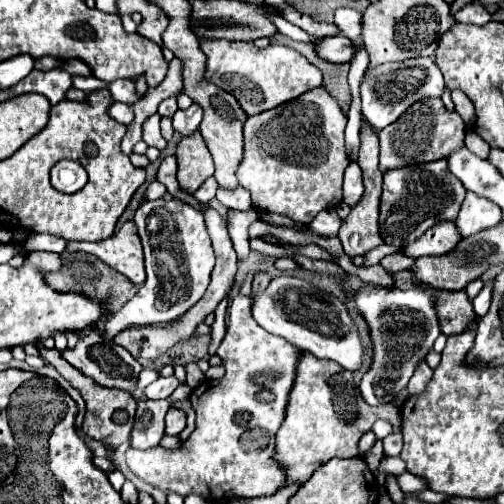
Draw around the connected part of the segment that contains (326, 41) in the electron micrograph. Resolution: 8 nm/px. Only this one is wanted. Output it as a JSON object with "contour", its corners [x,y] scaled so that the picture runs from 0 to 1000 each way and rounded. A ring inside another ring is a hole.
{"contour":[[[657,71],[657,75],[641,75],[625,87],[629,103],[637,115],[665,123],[665,127],[681,127],[681,123],[696,123],[696,115],[704,111],[704,91],[700,83],[692,83],[692,75],[685,71]]]}

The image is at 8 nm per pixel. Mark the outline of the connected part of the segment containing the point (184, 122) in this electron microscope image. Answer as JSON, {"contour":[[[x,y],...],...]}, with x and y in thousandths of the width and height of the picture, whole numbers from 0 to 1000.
{"contour":[[[379,206],[371,218],[351,218],[343,226],[343,254],[347,254],[347,262],[355,262],[359,270],[387,266],[395,258],[399,230],[403,230],[403,218],[391,206]]]}

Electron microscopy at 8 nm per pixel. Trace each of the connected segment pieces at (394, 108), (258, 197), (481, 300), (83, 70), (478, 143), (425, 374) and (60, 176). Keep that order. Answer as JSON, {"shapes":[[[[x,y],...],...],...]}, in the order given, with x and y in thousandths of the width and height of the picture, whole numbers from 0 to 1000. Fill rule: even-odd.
{"shapes":[[[[812,115],[804,123],[768,123],[764,131],[728,135],[716,163],[716,222],[724,238],[760,258],[784,242],[819,202],[847,190],[875,190],[883,175],[879,151],[855,115]]],[[[637,171],[613,179],[589,198],[577,198],[542,218],[490,234],[482,246],[486,306],[478,325],[470,329],[470,357],[474,357],[474,369],[498,381],[502,413],[546,421],[597,444],[617,444],[617,437],[637,417],[665,413],[677,401],[681,341],[696,325],[685,302],[685,278],[681,278],[685,246],[688,246],[688,234],[677,222],[669,198]]],[[[958,571],[942,591],[937,595],[938,611],[950,627],[962,627],[966,615],[970,615],[970,603],[974,603],[974,575],[978,571]]],[[[161,119],[125,123],[125,139],[137,143],[141,151],[181,151],[181,135],[173,127],[165,127]]],[[[927,262],[927,270],[923,270],[923,290],[927,290],[935,302],[942,302],[946,310],[954,310],[954,313],[966,313],[966,310],[970,310],[970,286],[966,286],[954,270],[946,270],[942,262]]],[[[835,718],[835,726],[831,726],[831,730],[827,730],[827,738],[819,742],[819,750],[812,754],[812,766],[808,766],[812,782],[815,782],[815,786],[835,782],[835,778],[843,774],[847,758],[855,754],[855,746],[859,746],[859,734],[855,734],[843,718]]],[[[117,317],[101,333],[101,365],[125,385],[145,385],[145,381],[157,381],[173,365],[173,345],[153,321]]]]}

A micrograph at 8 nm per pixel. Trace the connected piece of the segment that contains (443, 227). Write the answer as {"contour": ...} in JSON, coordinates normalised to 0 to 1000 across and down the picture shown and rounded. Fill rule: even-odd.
{"contour":[[[871,440],[855,448],[835,472],[808,484],[800,500],[815,512],[843,508],[843,504],[847,508],[883,504],[883,500],[895,500],[911,476],[915,476],[915,464],[907,464],[903,440]]]}

